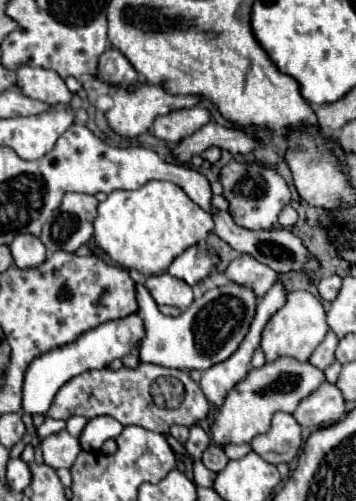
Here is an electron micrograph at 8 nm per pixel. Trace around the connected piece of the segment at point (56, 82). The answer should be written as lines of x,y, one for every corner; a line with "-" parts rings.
20,66
16,72
18,72
18,86
28,98
42,100
48,104
72,102
72,92
66,88
64,80
56,72
32,66

